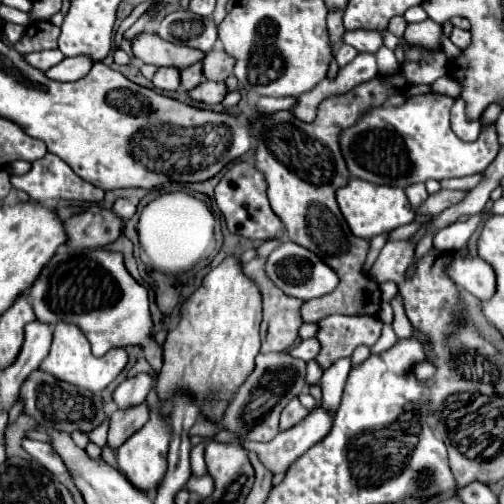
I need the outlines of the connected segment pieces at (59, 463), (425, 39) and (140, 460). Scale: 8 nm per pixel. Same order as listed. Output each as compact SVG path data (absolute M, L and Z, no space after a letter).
M25 438L25 440L23 440L23 448L31 454L32 460L35 460L39 466L47 468L49 472L53 472L55 476L67 474L67 466L65 466L65 462L61 460L61 456L59 456L49 444Z
M425 20L425 22L417 22L417 24L407 24L405 28L407 34L407 42L411 44L419 44L425 48L441 48L441 26L433 20Z
M151 412L149 422L135 432L123 446L117 448L117 464L125 478L145 492L153 492L167 472L167 450L169 450L169 420L161 412Z

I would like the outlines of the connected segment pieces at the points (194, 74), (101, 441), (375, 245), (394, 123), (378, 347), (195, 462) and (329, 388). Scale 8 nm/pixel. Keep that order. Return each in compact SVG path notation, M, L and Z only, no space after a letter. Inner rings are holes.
M197 62L195 66L189 66L185 70L181 70L181 88L185 90L193 90L197 84L201 84L203 80L203 64Z
M109 418L103 422L103 424L97 426L95 430L92 430L89 434L89 440L99 447L104 447L106 445L106 437L108 432L108 426L109 426Z
M383 232L383 234L375 236L375 238L371 238L371 252L369 252L369 256L367 256L367 262L364 264L363 274L368 274L371 266L373 266L373 260L377 258L379 250L381 250L381 248L387 244L387 240L389 240L389 232Z
M441 94L409 96L401 106L375 106L339 136L349 174L375 184L407 188L429 178L463 178L481 174L497 156L495 126L481 132L475 142L461 142L449 126L453 98Z
M385 324L385 326L383 326L383 334L381 334L381 338L377 340L377 344L371 346L371 352L373 352L373 354L381 354L381 352L389 350L395 342L397 342L397 336L395 336L393 328L391 328L389 324Z
M197 444L197 446L191 450L191 470L193 470L195 476L203 476L203 474L207 474L207 466L205 466L203 450L205 450L203 444Z
M341 358L329 370L323 372L321 388L323 388L323 408L325 408L325 412L335 414L335 410L339 408L343 386L347 382L349 370L351 370L351 360Z

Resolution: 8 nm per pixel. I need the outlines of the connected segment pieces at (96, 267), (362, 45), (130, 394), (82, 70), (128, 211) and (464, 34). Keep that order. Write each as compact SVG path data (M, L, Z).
M59 250L47 268L39 274L37 282L29 290L31 306L39 322L69 322L83 330L91 342L95 356L107 354L111 348L139 346L145 352L145 360L155 372L161 370L163 348L153 340L153 320L149 312L147 290L131 278L125 270L123 256L107 250Z
M355 30L355 32L345 32L343 42L357 48L359 52L377 52L383 46L383 36L379 32L369 32L369 30Z
M137 374L133 378L123 380L115 392L113 392L113 400L115 404L125 410L127 406L135 406L139 402L143 402L149 394L149 390L153 388L153 378L151 374Z
M75 56L75 58L65 58L61 64L45 70L45 74L47 74L47 78L51 78L55 82L77 82L89 70L91 70L89 58Z
M119 198L119 200L115 202L115 206L113 206L113 212L115 212L119 218L129 220L129 218L135 214L135 204L129 202L129 200L125 200L125 198Z
M453 28L453 32L451 32L451 42L457 46L457 48L467 48L469 44L471 44L471 34L467 32L467 30L461 30L461 28Z

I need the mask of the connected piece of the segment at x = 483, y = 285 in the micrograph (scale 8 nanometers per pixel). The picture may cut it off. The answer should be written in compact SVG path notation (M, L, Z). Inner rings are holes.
M455 256L447 266L447 274L459 288L471 292L479 300L487 300L495 294L495 270L481 258Z

